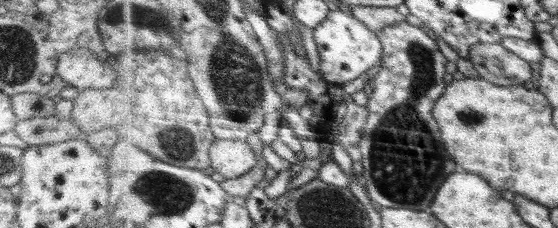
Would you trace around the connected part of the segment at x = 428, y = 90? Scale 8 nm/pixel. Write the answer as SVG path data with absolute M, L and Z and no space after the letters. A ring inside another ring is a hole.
M404 22L388 26L385 30L379 31L378 35L384 44L385 56L379 67L379 73L369 84L374 92L368 102L370 111L368 127L364 129L364 139L359 146L365 167L362 181L367 194L382 207L397 209L407 206L419 211L430 211L441 185L457 169L455 159L447 153L440 123L433 115L436 103L449 89L445 81L449 59L441 53L436 37L426 27L421 29Z

